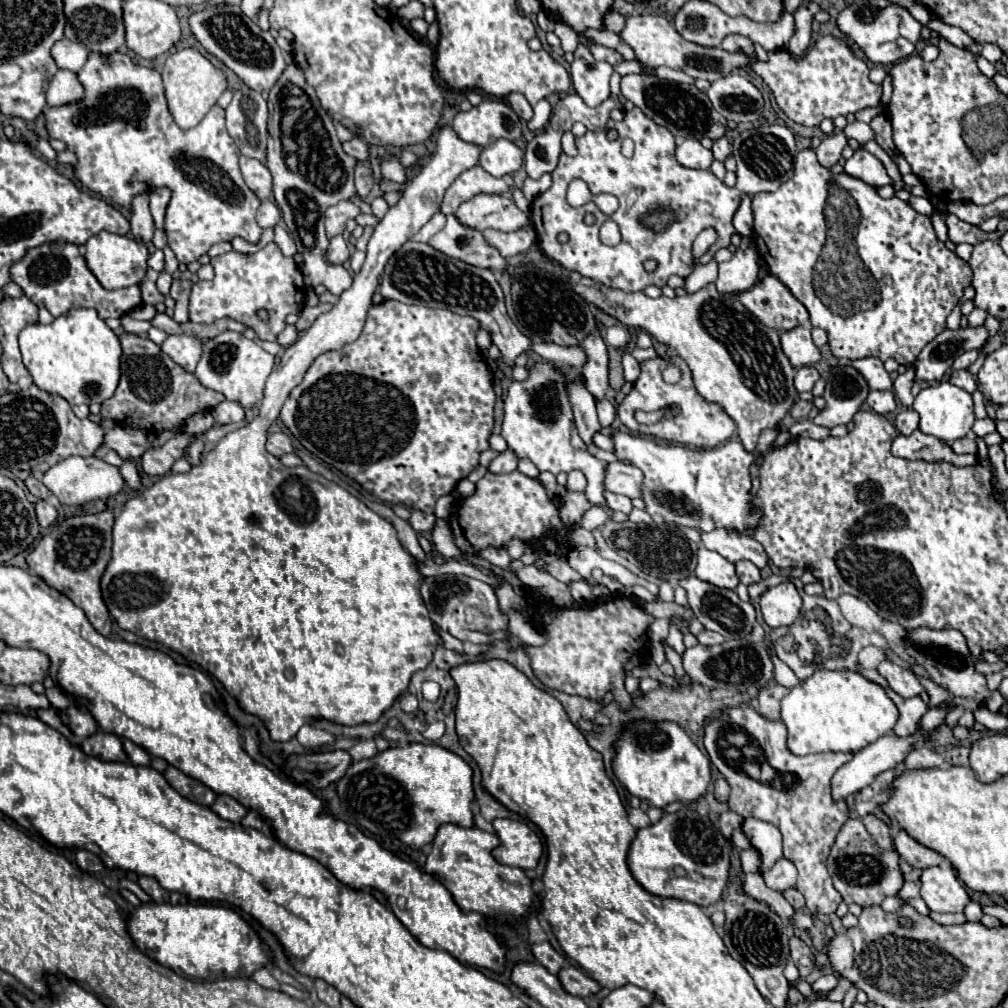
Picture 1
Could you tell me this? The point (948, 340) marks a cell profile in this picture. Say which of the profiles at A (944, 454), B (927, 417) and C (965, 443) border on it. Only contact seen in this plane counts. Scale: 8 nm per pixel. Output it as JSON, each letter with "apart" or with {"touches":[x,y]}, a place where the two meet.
{"A":"apart","B":{"touches":[932,383]},"C":"apart"}

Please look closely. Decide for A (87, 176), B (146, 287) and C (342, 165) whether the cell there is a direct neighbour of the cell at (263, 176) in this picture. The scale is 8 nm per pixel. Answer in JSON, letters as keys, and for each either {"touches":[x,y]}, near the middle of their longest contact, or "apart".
{"A":{"touches":[245,180]},"B":"apart","C":{"touches":[272,179]}}

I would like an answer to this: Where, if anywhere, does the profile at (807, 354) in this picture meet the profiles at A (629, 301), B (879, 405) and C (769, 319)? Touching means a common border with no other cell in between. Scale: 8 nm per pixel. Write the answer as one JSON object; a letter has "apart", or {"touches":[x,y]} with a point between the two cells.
{"A":{"touches":[785,353]},"B":"apart","C":{"touches":[795,327]}}

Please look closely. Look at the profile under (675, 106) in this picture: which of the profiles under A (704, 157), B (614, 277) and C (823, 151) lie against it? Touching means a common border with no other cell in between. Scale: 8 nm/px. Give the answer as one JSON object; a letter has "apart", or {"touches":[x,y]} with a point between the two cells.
{"A":{"touches":[691,138]},"B":{"touches":[655,122]},"C":"apart"}

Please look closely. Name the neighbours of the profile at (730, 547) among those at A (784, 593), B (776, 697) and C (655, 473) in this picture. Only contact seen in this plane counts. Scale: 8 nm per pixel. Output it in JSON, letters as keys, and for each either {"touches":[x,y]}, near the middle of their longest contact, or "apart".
{"A":"apart","B":"apart","C":{"touches":[724,528]}}

